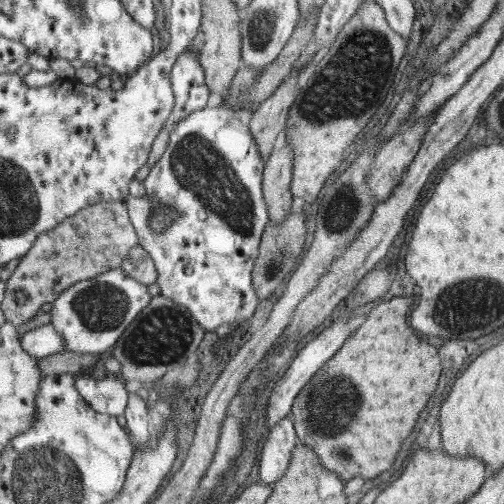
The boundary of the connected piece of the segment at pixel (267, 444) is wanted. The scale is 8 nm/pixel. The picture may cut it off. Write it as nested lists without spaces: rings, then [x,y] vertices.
[[[292,416],[285,417],[266,435],[258,475],[265,484],[274,484],[289,470],[289,463],[292,462],[293,451],[300,444],[300,437],[297,436]]]

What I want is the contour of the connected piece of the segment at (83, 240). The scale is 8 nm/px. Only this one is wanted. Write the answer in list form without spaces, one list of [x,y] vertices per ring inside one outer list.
[[[103,201],[84,208],[84,211],[79,212],[75,217],[71,216],[53,230],[40,235],[28,254],[21,257],[21,261],[7,279],[7,294],[1,307],[6,321],[21,328],[35,314],[41,312],[43,304],[47,302],[53,304],[65,289],[72,287],[75,283],[95,278],[104,272],[119,269],[131,250],[139,244],[140,237],[133,226],[128,205],[124,201]]]

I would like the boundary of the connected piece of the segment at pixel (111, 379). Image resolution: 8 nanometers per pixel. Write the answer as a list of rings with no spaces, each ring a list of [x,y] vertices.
[[[87,373],[78,375],[77,388],[97,412],[121,416],[127,410],[130,393],[125,390],[125,381],[118,376],[107,374],[97,380]]]

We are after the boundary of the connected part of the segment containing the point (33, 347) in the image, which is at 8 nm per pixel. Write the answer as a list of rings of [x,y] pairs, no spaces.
[[[51,323],[31,329],[22,335],[21,344],[25,352],[41,359],[53,356],[65,349],[65,336],[57,332]]]

